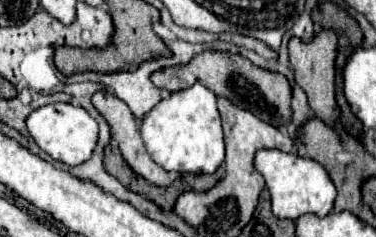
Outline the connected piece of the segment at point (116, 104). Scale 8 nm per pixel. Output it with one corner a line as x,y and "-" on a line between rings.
99,91
99,93
93,95
93,105
95,105
95,109
105,117
105,121
109,123
111,135
113,135
113,139
117,141
123,159
127,161
127,165
129,165
137,175
141,175
143,179
147,179
149,183
153,183
153,185
157,185
157,187
169,187
173,181
177,181
177,177
179,177
177,173
161,169
161,167
147,155
145,145
143,145
141,135
139,135
139,129
137,129
137,119
133,117
133,113
129,111
129,107
127,107
121,99
117,99
117,97
111,95
111,93

